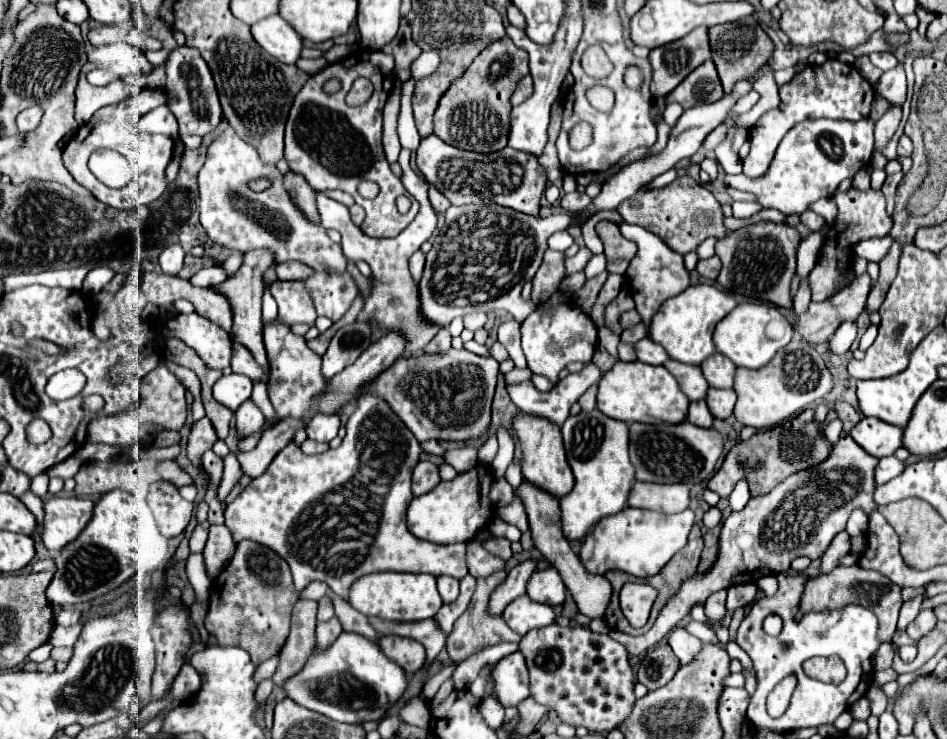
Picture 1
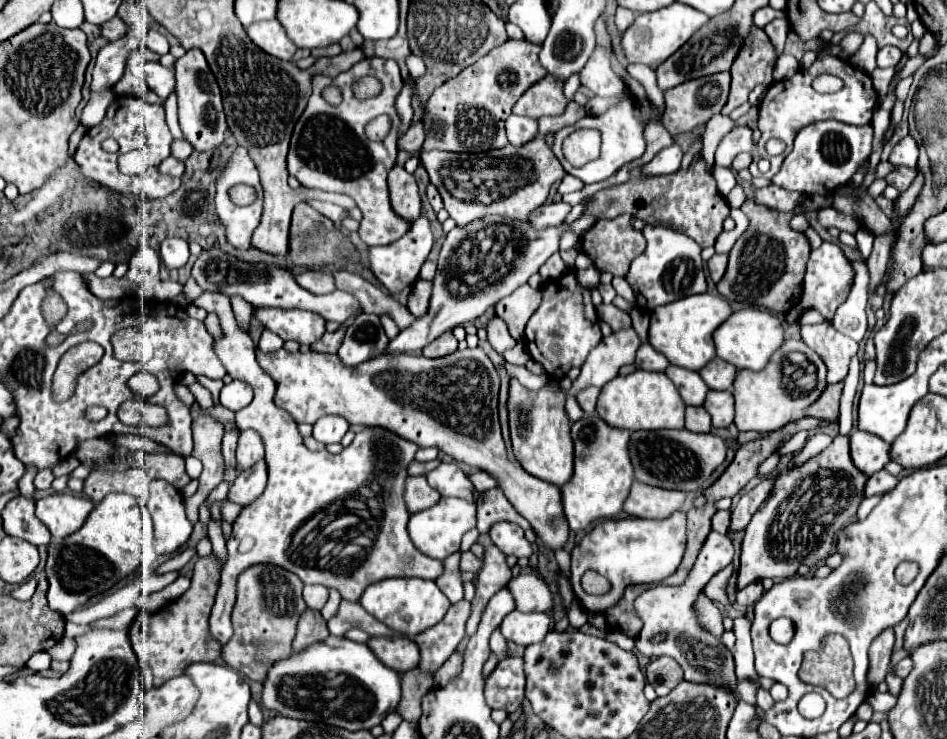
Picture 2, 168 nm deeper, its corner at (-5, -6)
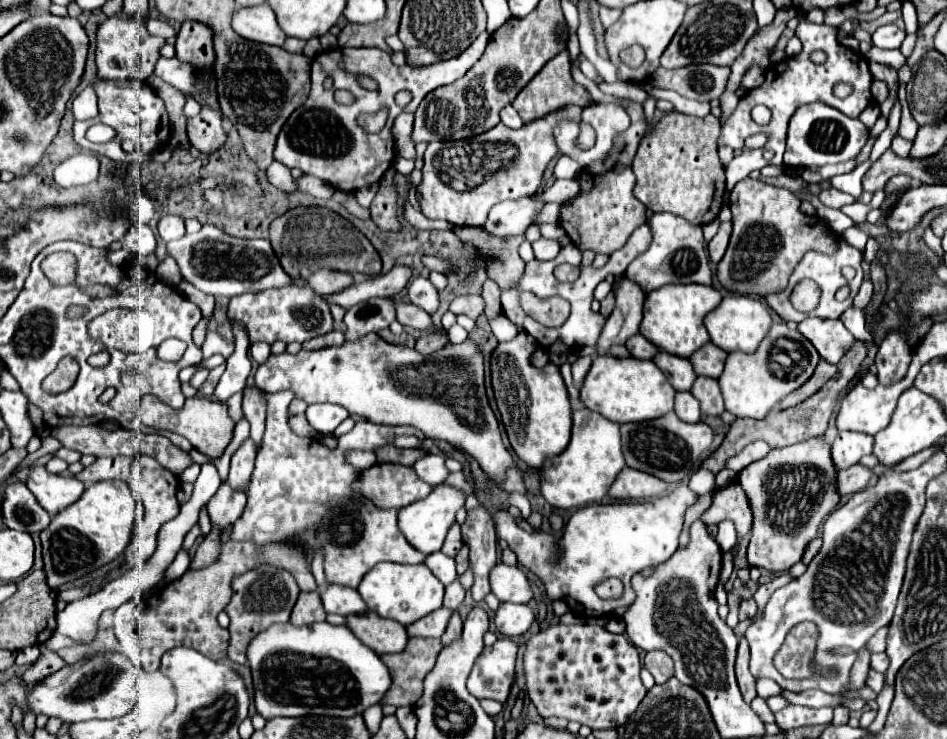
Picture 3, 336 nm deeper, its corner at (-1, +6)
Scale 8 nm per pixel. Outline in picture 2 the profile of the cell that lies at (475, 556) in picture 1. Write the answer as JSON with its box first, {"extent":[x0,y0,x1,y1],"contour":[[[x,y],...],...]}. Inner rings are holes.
{"extent":[460,551,482,573],"contour":[[[466,551],[466,553],[462,553],[462,559],[460,559],[460,569],[464,571],[464,573],[478,573],[480,569],[482,569],[482,559],[478,559],[472,551]]]}

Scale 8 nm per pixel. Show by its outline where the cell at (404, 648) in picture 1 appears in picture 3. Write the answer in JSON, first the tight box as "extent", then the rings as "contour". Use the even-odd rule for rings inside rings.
{"extent":[346,611,408,655],"contour":[[[366,611],[362,615],[348,615],[346,627],[378,655],[400,653],[408,641],[404,625],[392,619],[384,619],[374,611]]]}

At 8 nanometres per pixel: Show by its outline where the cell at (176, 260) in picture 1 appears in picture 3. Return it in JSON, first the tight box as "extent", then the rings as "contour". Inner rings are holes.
{"extent":[158,215,186,241],"contour":[[[164,215],[158,221],[158,233],[164,241],[174,241],[184,237],[186,229],[184,229],[184,219],[180,215]]]}

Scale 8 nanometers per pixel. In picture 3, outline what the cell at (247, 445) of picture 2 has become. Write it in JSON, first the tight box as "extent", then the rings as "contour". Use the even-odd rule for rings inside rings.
{"extent":[226,439,256,491],"contour":[[[246,439],[240,449],[234,453],[232,463],[230,463],[230,475],[226,479],[226,483],[232,487],[232,491],[244,491],[252,469],[254,469],[254,459],[256,459],[256,447],[252,443],[252,439]]]}

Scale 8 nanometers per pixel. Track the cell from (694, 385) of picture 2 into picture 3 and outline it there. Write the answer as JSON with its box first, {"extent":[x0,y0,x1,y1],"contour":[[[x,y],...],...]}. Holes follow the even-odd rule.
{"extent":[652,351,696,391],"contour":[[[658,351],[658,355],[654,355],[652,361],[662,369],[662,373],[668,377],[670,385],[676,391],[690,391],[690,387],[696,379],[696,373],[694,373],[688,359],[670,355],[666,351]]]}

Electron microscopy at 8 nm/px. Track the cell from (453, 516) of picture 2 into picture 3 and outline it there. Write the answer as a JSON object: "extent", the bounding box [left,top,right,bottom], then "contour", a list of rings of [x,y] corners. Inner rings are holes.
{"extent":[398,485,464,555],"contour":[[[438,485],[438,487],[432,489],[432,493],[426,499],[416,501],[416,503],[412,503],[412,505],[408,505],[408,507],[404,507],[404,509],[398,511],[400,531],[406,537],[406,541],[412,547],[416,547],[418,551],[422,551],[424,555],[440,551],[440,547],[444,543],[444,537],[446,537],[446,531],[456,521],[454,515],[456,515],[456,511],[462,505],[464,505],[464,495],[458,489],[446,487],[446,485]]]}

